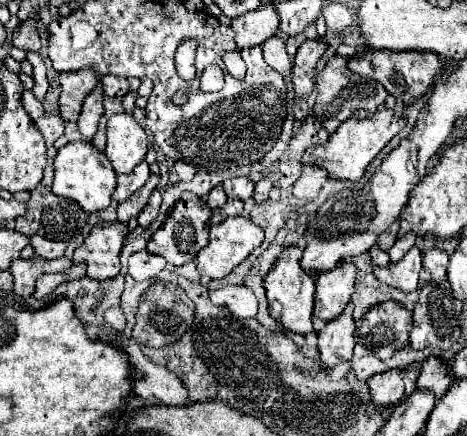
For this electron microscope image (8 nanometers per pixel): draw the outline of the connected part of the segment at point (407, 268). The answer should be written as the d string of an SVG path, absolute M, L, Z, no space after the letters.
M413 246L399 262L389 262L385 268L373 266L373 274L377 276L379 282L399 288L403 292L417 290L419 272L421 272L421 252L417 246Z

